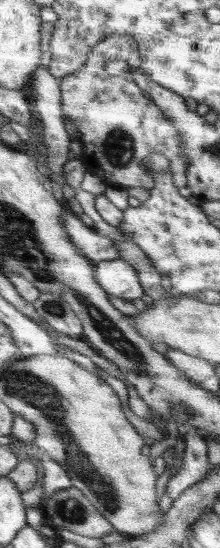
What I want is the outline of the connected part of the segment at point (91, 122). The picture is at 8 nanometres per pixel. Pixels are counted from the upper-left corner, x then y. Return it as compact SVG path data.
M115 33L93 47L86 59L86 64L79 71L60 78L61 114L63 117L70 117L75 129L78 129L79 138L82 141L80 160L87 171L96 174L107 187L125 189L145 187L151 192L154 188L154 178L149 169L143 167L142 161L148 155L157 153L169 160L170 174L175 187L185 186L188 161L182 155L181 138L176 127L149 96L143 95L143 90L135 83L132 71L109 75L104 70L106 63L119 59L139 59L138 45L135 41L131 41L130 37Z

